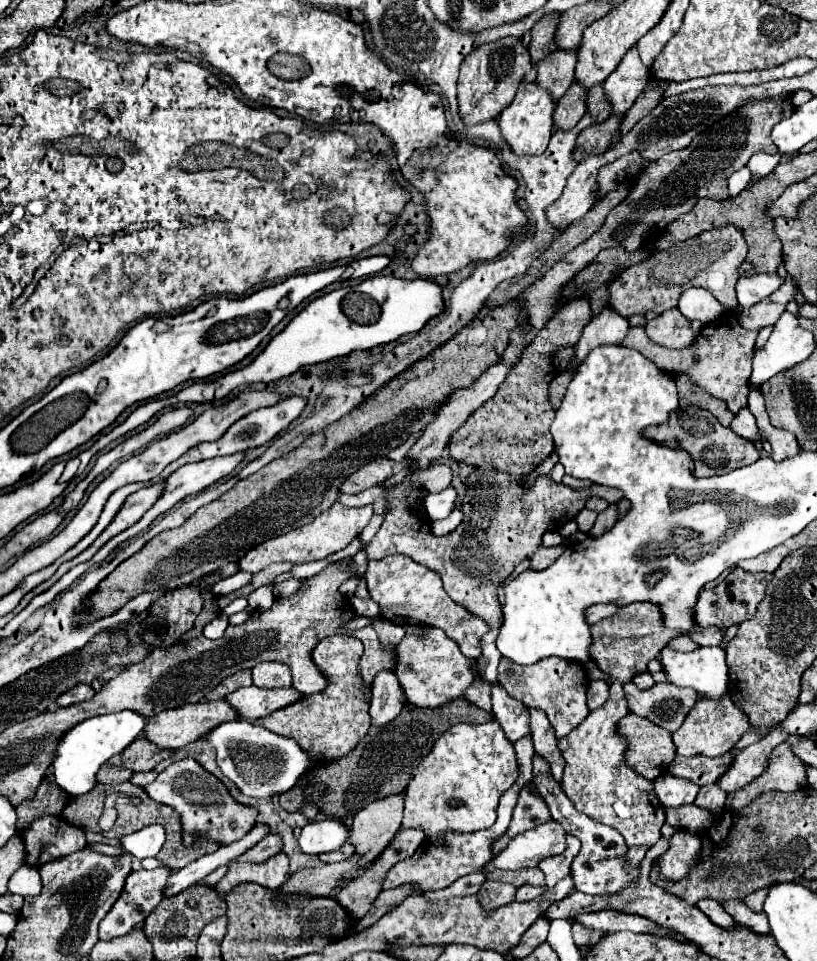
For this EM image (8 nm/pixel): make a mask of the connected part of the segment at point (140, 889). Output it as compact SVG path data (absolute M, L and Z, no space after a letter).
M167 867L155 869L155 871L133 871L127 877L127 881L125 881L123 895L115 901L113 909L99 923L99 939L101 941L111 941L115 937L121 937L121 935L129 933L135 925L143 923L145 917L161 903L161 899L163 899L163 887L165 887L169 875L171 875L171 869L167 869Z

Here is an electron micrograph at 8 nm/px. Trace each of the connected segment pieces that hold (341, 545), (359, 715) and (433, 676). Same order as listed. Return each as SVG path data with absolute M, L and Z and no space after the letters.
M335 501L327 511L323 511L321 515L317 515L313 519L313 523L303 525L303 527L295 529L295 531L289 531L287 535L269 539L265 543L257 545L255 549L251 549L239 561L239 569L241 571L249 571L249 573L257 573L257 571L265 569L269 563L289 561L289 563L297 565L297 563L325 559L329 553L345 549L359 535L359 531L369 523L371 517L373 517L373 507L371 505L365 505L365 507L345 507L339 501Z
M333 635L323 639L313 651L313 661L323 671L323 675L329 677L327 689L323 689L317 695L307 695L301 701L271 713L269 717L257 719L255 723L279 735L297 739L297 743L301 743L301 747L305 747L315 757L317 765L345 757L357 747L357 743L365 737L367 729L371 727L369 703L363 697L361 679L357 675L361 653L363 643L359 639L347 635Z
M427 627L427 635L423 639L415 635L405 635L405 639L397 645L397 667L395 675L407 695L407 701L417 707L441 707L445 701L463 697L469 681L475 679L477 669L471 659L461 655L459 647L443 635L437 627Z

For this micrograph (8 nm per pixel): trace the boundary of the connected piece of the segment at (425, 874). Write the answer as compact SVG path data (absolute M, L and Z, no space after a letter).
M525 737L525 739L517 741L515 751L517 751L519 777L499 799L501 805L499 805L499 817L497 817L495 825L489 827L489 829L483 829L483 831L475 831L475 833L453 833L453 831L449 831L449 833L443 833L441 837L425 839L419 845L419 849L415 851L417 855L403 859L389 869L389 873L383 881L383 889L395 889L395 887L401 887L401 885L407 885L407 883L413 885L415 889L419 889L421 893L445 889L470 871L471 873L479 871L493 859L493 843L507 833L511 813L513 813L513 807L517 805L521 789L533 781L533 741L531 741L531 737Z

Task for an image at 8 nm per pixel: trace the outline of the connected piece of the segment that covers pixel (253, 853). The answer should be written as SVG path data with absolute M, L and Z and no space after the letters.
M267 835L263 841L259 841L253 849L249 849L247 853L243 853L239 859L241 861L267 861L269 857L277 855L277 851L281 851L281 839L279 835Z

